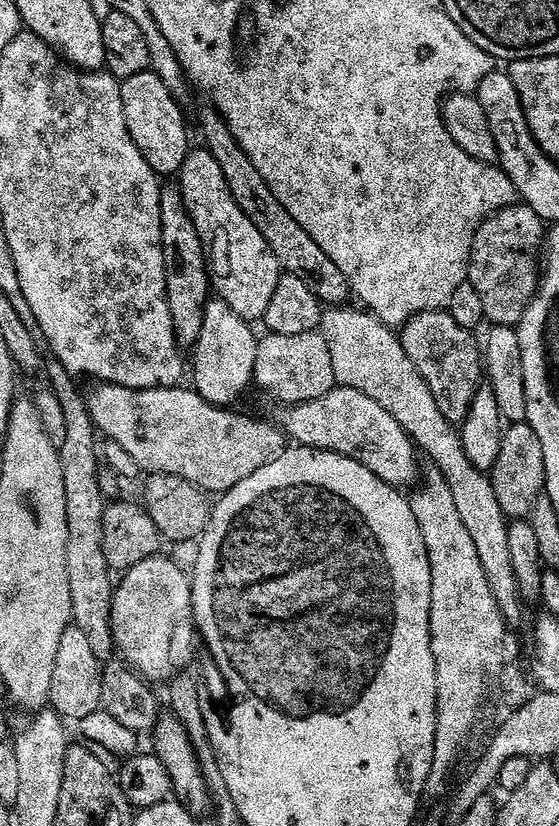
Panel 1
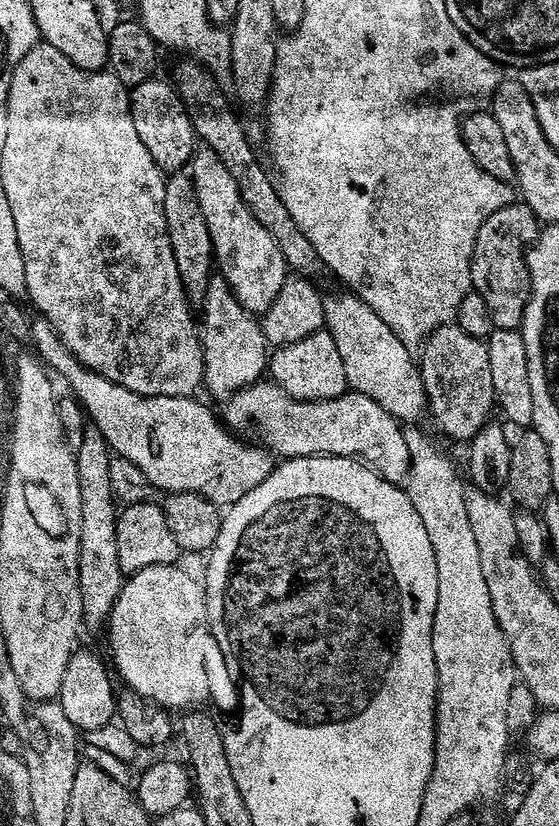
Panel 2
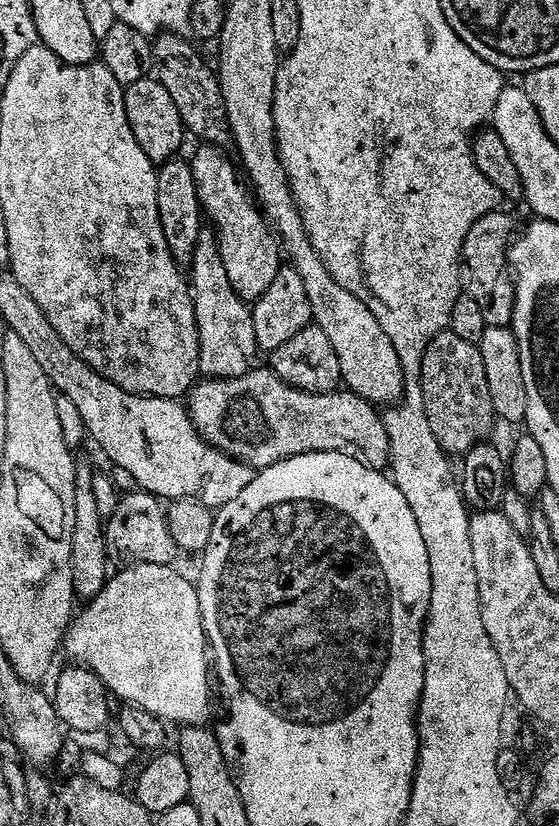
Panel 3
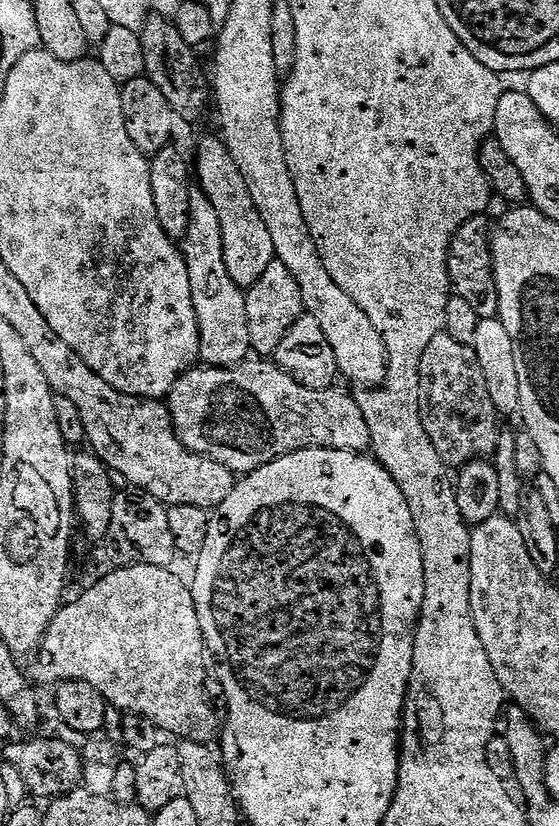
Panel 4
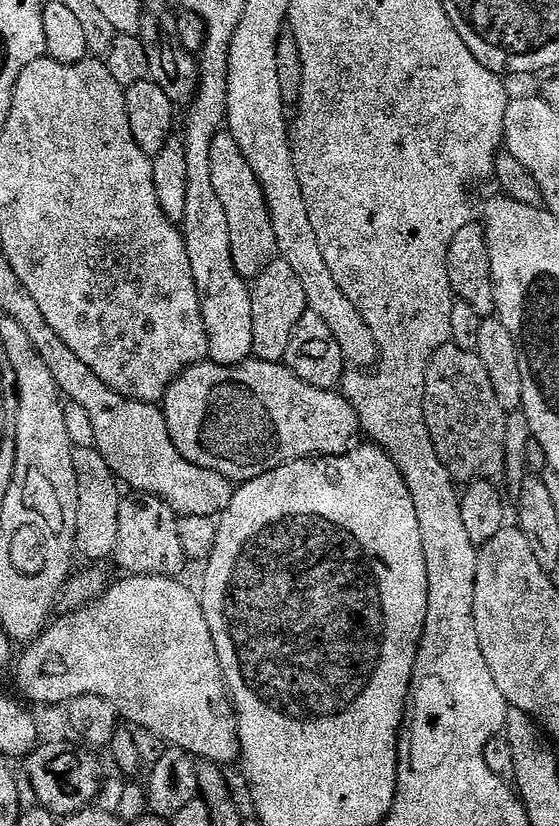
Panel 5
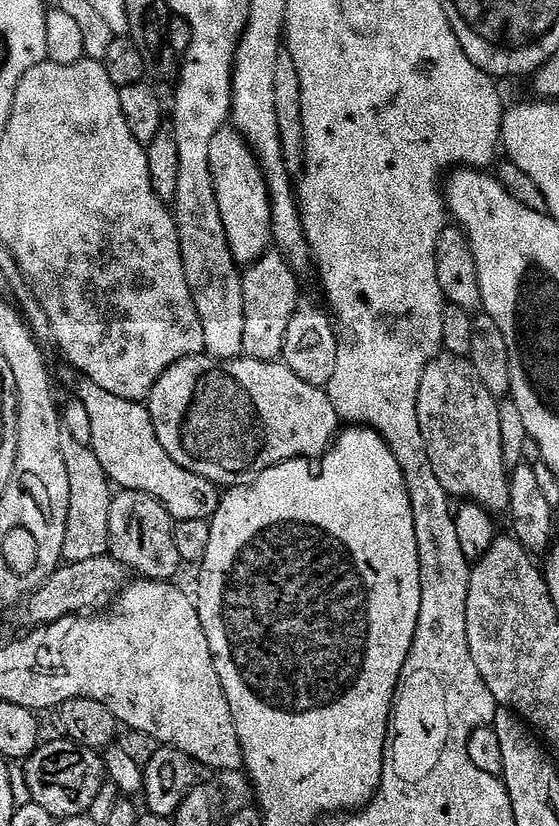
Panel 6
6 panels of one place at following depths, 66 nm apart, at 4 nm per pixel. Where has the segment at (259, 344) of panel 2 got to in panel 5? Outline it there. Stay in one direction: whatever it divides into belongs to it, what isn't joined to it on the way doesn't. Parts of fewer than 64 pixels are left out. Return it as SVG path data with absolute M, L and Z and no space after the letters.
M189 194L185 197L182 235L186 246L186 258L190 262L190 274L200 299L204 329L208 331L207 359L216 364L240 364L252 356L250 288L245 277L237 274L236 267L232 264L226 218L216 196Z

